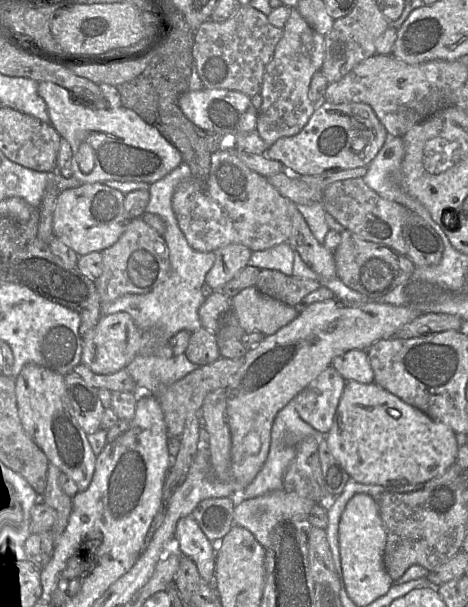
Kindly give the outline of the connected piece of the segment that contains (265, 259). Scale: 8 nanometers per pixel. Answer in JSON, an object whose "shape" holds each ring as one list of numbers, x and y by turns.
{"shape":[[288,242,281,243,263,251,252,252,248,265,258,269,272,269,287,276,293,273,294,250]]}

